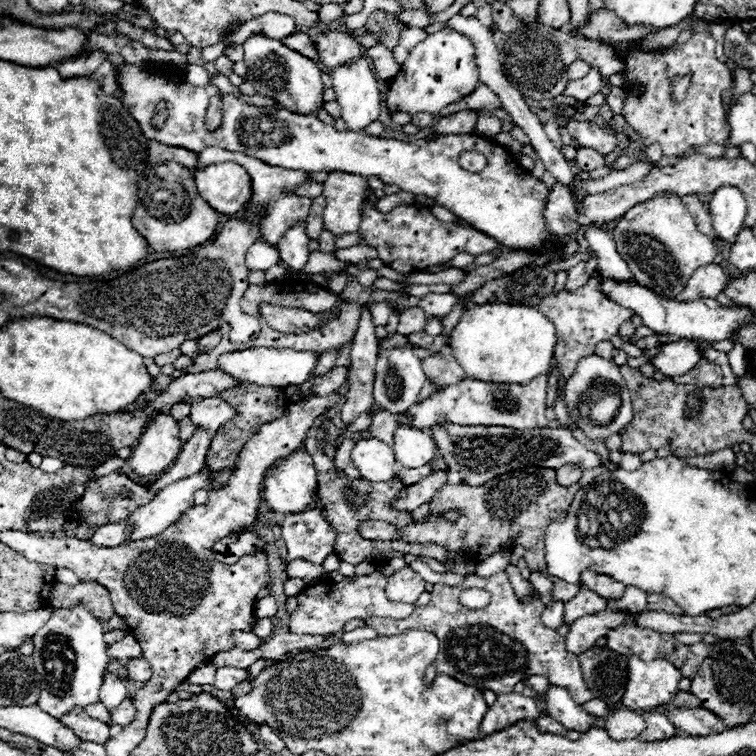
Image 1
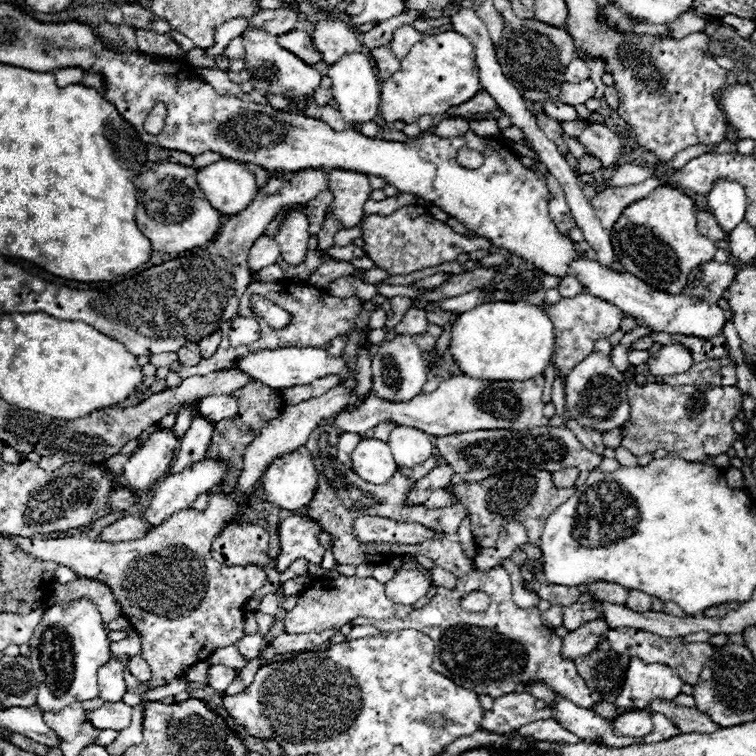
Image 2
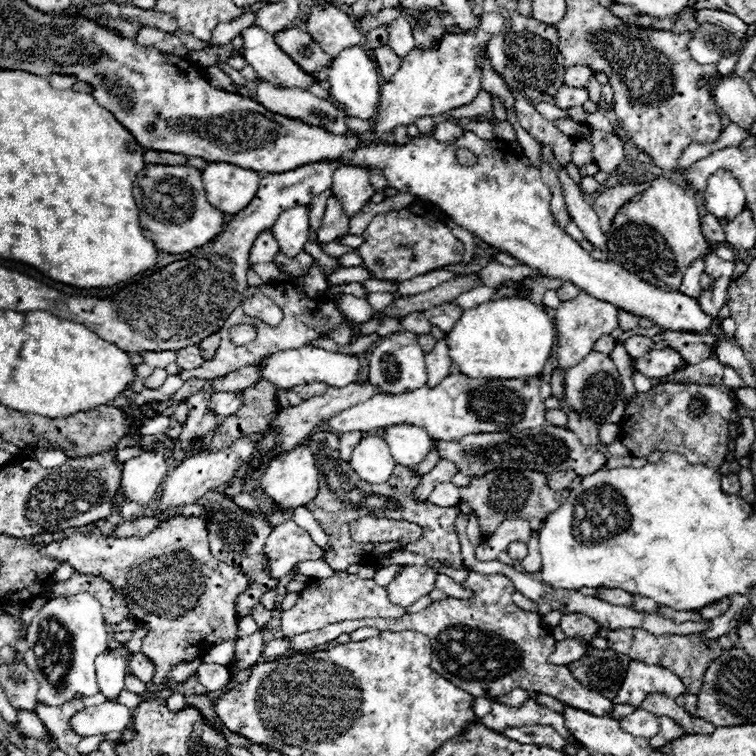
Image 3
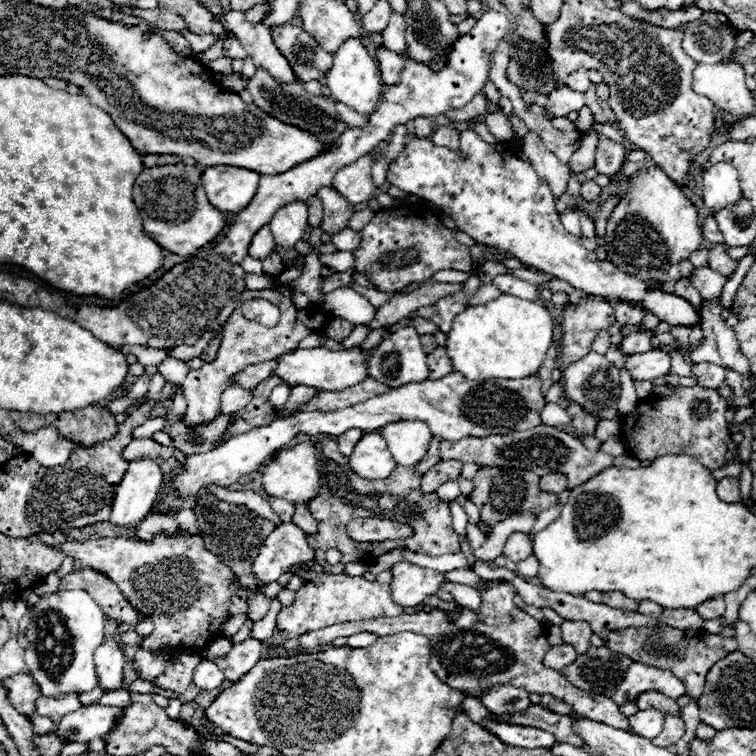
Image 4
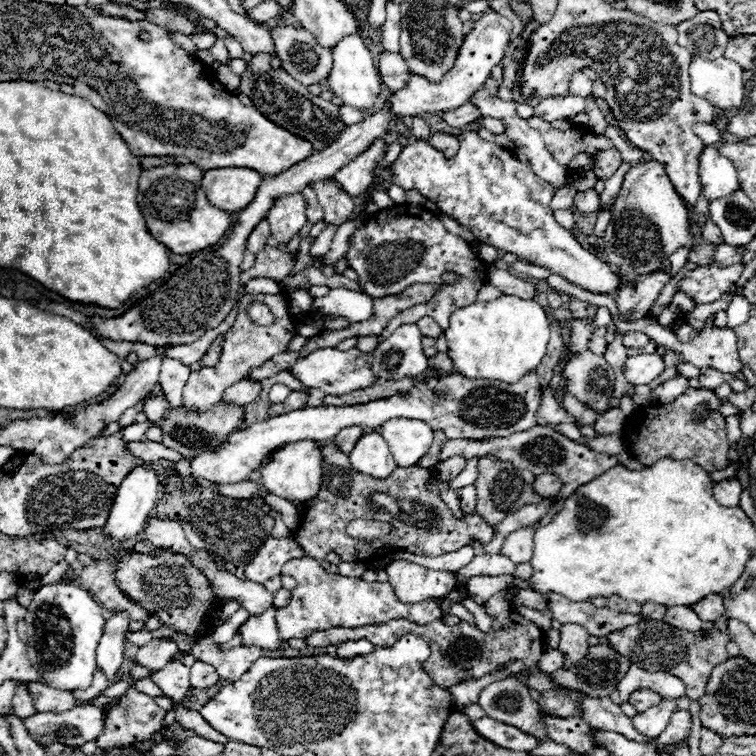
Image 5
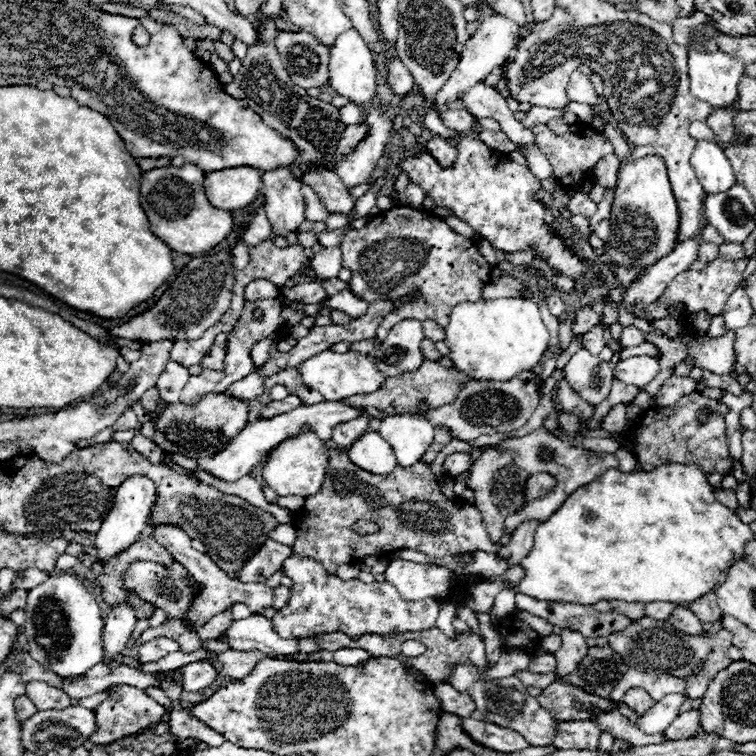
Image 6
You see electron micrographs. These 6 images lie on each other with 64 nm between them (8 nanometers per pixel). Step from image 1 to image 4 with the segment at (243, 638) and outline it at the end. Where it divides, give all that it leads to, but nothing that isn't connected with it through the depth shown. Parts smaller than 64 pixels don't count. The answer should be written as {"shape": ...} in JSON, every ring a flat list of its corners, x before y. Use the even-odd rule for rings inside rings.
{"shape":[[246,638,244,642,234,644,230,654,226,656,224,664,220,664,222,672,226,674,226,680,230,680,230,682,240,680,260,660,262,648,264,648,264,644,254,638]]}

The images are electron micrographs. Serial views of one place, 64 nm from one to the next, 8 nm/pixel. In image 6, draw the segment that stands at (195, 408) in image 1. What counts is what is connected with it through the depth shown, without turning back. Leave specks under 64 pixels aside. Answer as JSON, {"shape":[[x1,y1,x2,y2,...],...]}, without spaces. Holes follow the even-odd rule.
{"shape":[[250,374,250,376,234,382,234,386,230,386,226,390,228,396,246,400,246,402,250,402,252,398,258,398,262,392,264,392,264,378,258,378,258,374]]}

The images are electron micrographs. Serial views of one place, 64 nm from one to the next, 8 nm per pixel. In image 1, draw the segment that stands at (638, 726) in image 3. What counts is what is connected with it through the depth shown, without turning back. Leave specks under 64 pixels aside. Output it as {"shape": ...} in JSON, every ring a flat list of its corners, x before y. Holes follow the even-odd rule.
{"shape":[[626,708,610,710,604,720,604,730,608,732,608,736,612,740,636,738,644,728,646,728,646,724,644,724,642,716,634,710,626,710]]}

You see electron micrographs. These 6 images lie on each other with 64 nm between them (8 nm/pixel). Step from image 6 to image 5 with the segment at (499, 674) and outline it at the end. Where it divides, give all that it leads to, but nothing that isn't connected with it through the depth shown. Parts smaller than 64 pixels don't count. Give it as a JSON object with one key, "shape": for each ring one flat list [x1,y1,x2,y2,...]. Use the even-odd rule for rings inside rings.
{"shape":[[522,662,510,664,506,670,500,670,498,674,488,674,488,676,482,676,482,678,474,680,474,682,466,682,466,684,458,684,458,686,448,688,448,690,452,692,452,698,454,698,454,710,462,710,464,704,468,704,468,702,478,702,480,692,482,692,490,682,502,680,502,678,506,678,510,672,518,672,518,670,522,670]]}

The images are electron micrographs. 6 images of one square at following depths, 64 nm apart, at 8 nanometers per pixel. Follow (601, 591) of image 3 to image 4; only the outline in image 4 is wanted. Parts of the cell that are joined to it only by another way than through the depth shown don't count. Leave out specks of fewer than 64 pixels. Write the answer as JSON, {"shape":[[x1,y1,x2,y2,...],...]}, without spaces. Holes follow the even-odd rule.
{"shape":[[604,592,602,602,608,606,614,606,614,608,624,608,624,610,636,610,638,608,638,602,630,600,622,592]]}

